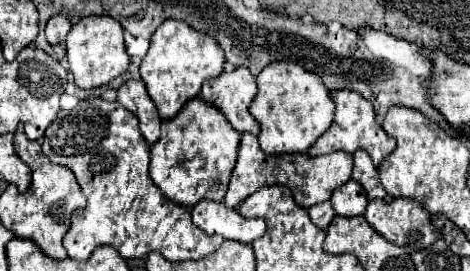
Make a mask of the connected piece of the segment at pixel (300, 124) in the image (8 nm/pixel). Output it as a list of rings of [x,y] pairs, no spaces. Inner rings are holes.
[[[272,62],[256,78],[258,94],[250,104],[250,114],[260,124],[260,148],[270,154],[302,154],[332,124],[334,102],[322,80],[294,62]]]

